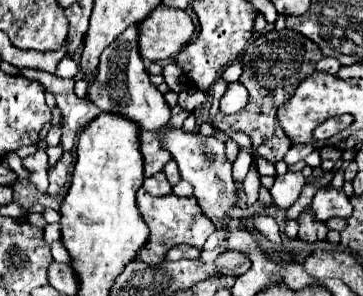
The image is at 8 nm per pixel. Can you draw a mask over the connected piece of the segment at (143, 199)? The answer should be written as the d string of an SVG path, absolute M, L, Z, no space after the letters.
M144 188L138 190L138 208L144 216L144 222L150 228L148 244L138 252L138 260L144 260L148 264L160 264L166 258L166 252L178 244L188 244L194 248L202 248L206 238L214 232L214 226L208 222L208 218L202 216L194 196L150 196Z

